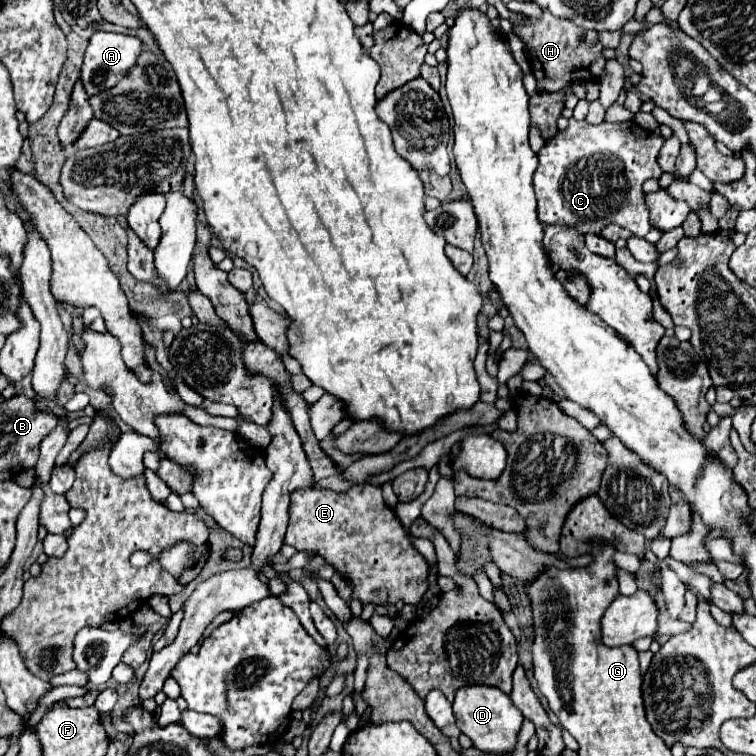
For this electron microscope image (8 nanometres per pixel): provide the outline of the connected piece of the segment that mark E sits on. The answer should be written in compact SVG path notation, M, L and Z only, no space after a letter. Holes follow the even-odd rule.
M296 490L290 500L290 522L284 544L322 556L342 578L352 582L352 598L362 606L390 606L398 600L418 604L428 590L430 568L424 556L412 546L394 510L382 506L382 502L384 500L374 498L374 494L346 498L346 494L332 490ZM378 506L382 506L382 510L378 510ZM378 526L382 526L382 534L378 534Z

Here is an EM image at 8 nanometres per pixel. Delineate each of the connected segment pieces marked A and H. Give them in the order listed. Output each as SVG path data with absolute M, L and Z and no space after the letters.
M96 32L90 38L82 72L80 72L80 80L84 84L86 94L94 96L112 88L136 64L136 58L140 52L142 52L142 42L134 36L124 36L124 34L114 34L114 32Z
M542 10L540 18L528 18L526 22L512 24L512 32L526 44L530 54L532 72L536 76L536 92L558 92L572 82L596 80L606 76L606 58L602 56L604 46L598 40L598 32L584 30L570 20L558 18L548 10Z

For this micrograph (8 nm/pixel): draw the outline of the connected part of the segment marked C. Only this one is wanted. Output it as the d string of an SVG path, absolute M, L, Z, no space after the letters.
M570 118L570 126L560 130L554 138L550 138L540 150L540 164L534 172L534 190L538 200L538 218L542 224L562 224L572 226L580 234L600 232L608 224L618 224L630 230L634 236L644 238L650 230L648 210L644 204L642 184L648 178L660 178L662 170L656 162L656 156L664 144L662 136L640 128L634 120L628 122L602 122L598 126L588 124L586 120L578 122Z

